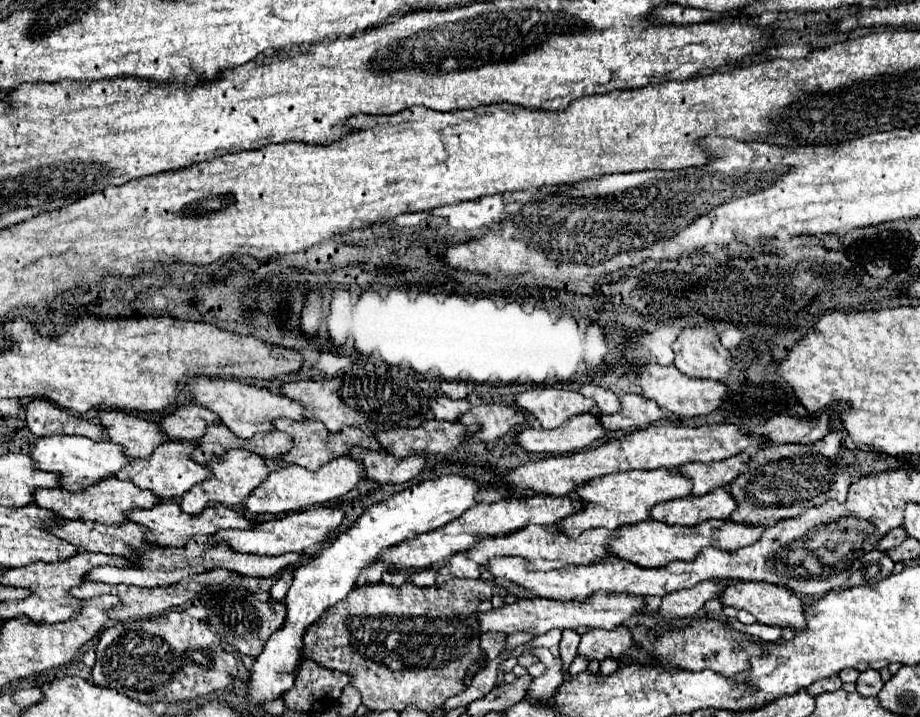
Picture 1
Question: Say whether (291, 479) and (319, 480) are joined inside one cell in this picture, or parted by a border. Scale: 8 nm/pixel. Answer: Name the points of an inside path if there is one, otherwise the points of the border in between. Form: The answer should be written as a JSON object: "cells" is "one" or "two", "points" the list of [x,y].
{"cells":"one","points":[[305,482]]}

